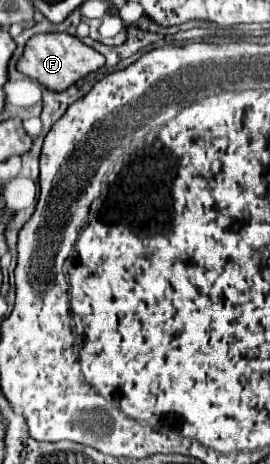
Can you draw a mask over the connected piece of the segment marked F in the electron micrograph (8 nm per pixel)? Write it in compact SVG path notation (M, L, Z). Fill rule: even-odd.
M39 33L27 41L25 51L17 61L17 71L39 81L43 87L51 91L63 91L75 85L81 77L101 69L103 65L105 65L103 55L81 43L77 37L69 33Z

